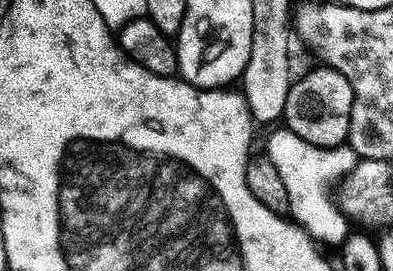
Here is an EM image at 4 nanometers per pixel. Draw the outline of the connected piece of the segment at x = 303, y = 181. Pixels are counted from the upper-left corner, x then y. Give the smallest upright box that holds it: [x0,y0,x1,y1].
[266,127,359,246]

